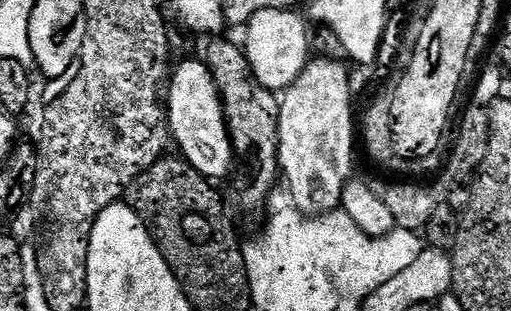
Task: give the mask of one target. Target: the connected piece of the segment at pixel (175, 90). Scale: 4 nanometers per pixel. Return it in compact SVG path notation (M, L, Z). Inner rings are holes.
M199 59L185 61L181 66L172 70L167 82L167 116L169 119L169 131L175 145L178 145L180 156L195 167L204 177L218 179L225 177L235 165L235 154L233 151L233 140L229 138L229 128L225 122L225 108L221 102L221 96L217 90L215 79L211 71Z

